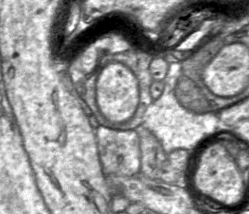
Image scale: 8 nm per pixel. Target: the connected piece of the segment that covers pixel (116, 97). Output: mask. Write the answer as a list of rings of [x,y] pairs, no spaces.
[[[121,62],[107,64],[97,78],[96,101],[110,122],[130,120],[139,103],[139,83],[133,71]]]

